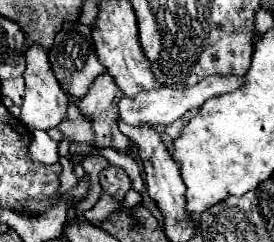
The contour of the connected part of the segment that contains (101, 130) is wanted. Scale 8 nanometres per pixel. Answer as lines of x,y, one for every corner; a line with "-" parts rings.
104,73
92,83
90,91
82,97
80,109
84,115
94,119
96,147
114,147
118,151
128,151
130,139
118,128
118,101
124,97
112,75

